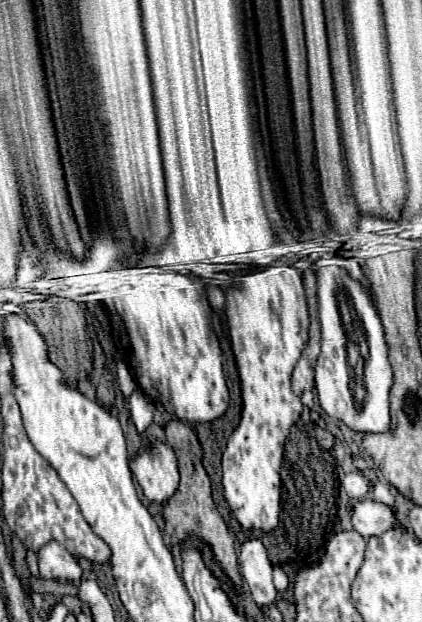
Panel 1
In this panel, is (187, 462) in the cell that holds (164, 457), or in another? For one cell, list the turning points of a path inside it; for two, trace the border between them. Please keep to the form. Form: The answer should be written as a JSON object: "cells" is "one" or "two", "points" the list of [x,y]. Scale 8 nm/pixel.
{"cells":"two","points":[[164,504],[165,501],[168,501],[177,492],[179,481],[181,480],[177,456],[174,449],[167,443]]}

